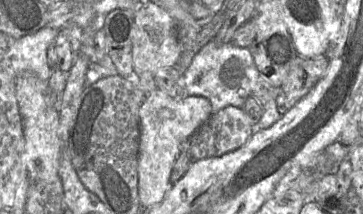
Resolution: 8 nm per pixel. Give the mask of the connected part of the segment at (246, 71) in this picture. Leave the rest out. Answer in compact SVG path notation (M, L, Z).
M210 41L193 57L184 74L184 83L189 96L205 97L215 113L227 106L242 108L247 98L253 95L259 74L249 48Z

